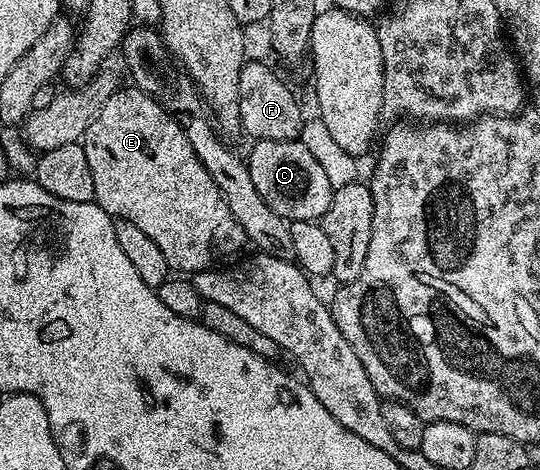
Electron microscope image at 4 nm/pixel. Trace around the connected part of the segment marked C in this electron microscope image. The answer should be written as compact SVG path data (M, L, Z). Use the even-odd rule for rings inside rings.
M257 140L252 145L247 153L247 165L259 196L267 200L267 208L271 208L271 212L279 212L279 216L289 222L315 222L321 219L327 208L331 208L334 188L322 165L302 142Z

